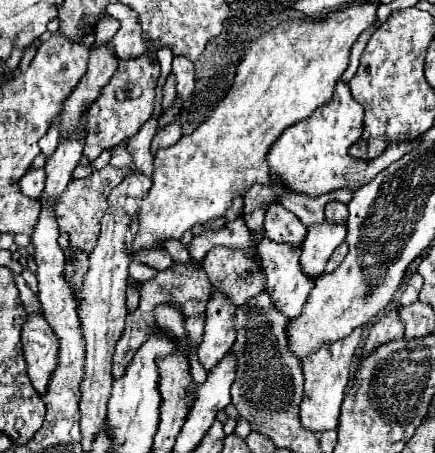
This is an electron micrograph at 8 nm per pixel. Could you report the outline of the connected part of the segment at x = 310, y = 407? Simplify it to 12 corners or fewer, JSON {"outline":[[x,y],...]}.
{"outline":[[362,330],[302,360],[300,420],[338,426],[350,362]]}

